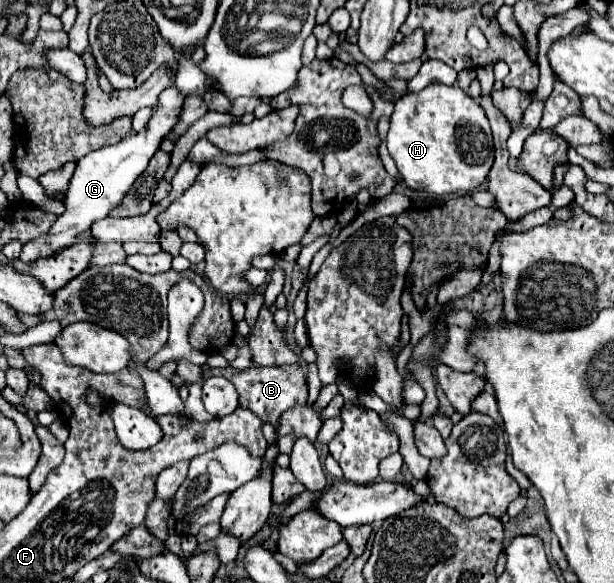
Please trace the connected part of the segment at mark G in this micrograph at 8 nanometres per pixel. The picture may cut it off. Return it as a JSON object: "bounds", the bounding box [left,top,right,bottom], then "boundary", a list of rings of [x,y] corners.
{"bounds":[19,86,185,264],"boundary":[[[169,86],[167,90],[163,90],[159,94],[157,106],[153,108],[153,116],[149,118],[147,126],[141,132],[129,134],[119,144],[105,146],[105,148],[95,150],[95,152],[87,154],[85,158],[81,158],[77,162],[77,170],[75,170],[75,174],[71,178],[71,184],[69,184],[69,190],[67,190],[67,198],[65,198],[65,208],[67,210],[65,210],[65,214],[57,218],[57,222],[51,226],[47,236],[25,244],[19,260],[25,262],[25,264],[31,264],[39,258],[47,258],[47,256],[55,254],[57,250],[75,244],[77,234],[89,230],[95,220],[105,218],[123,200],[125,192],[133,186],[137,176],[147,168],[151,156],[161,146],[163,138],[179,122],[179,116],[183,112],[183,100],[185,100],[185,96],[175,86]]]}

